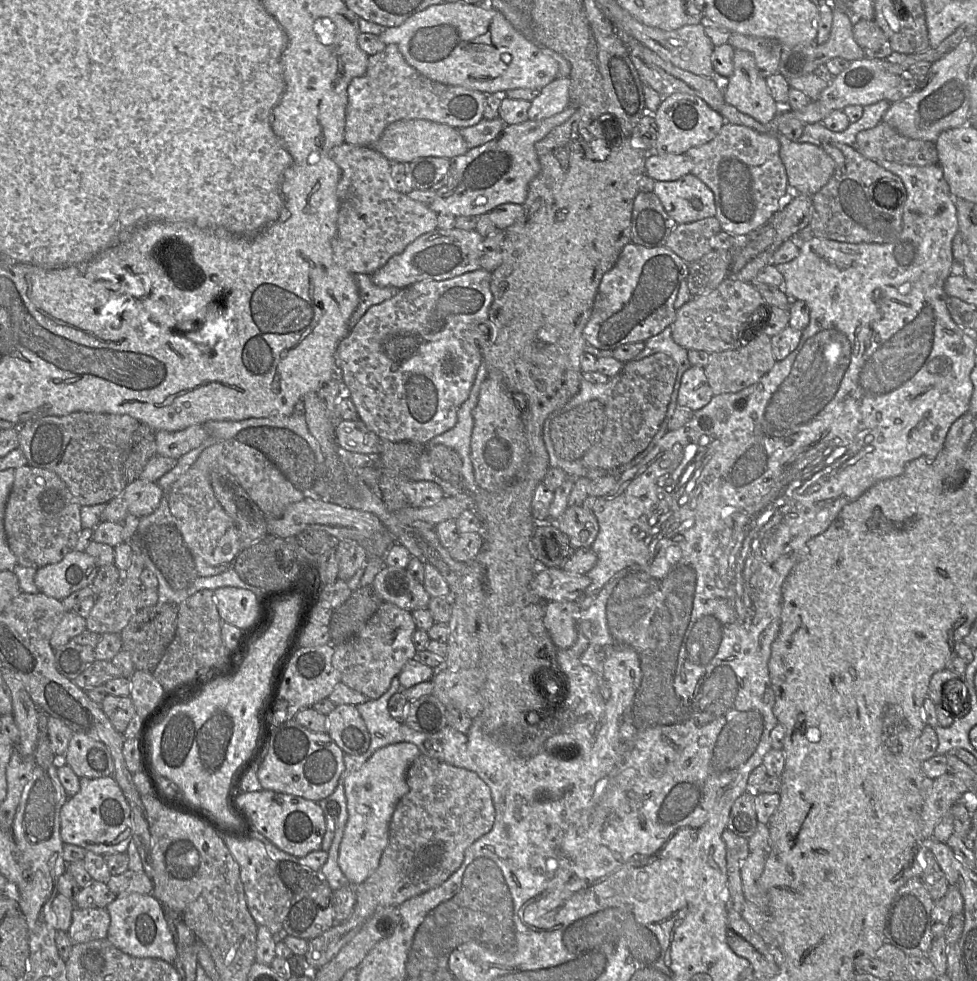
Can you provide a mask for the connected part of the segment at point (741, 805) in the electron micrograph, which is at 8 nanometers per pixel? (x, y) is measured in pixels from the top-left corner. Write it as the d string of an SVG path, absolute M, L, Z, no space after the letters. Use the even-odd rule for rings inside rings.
M752 790L739 796L732 805L726 829L747 840L754 834L758 821L754 807L755 792Z

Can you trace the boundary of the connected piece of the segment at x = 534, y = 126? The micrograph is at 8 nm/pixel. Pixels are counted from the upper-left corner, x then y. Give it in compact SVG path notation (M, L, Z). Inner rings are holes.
M569 106L561 113L544 119L509 124L495 139L483 145L471 147L466 153L451 159L449 172L444 182L435 189L436 197L427 205L437 214L449 214L455 217L479 216L505 203L523 205L527 197L529 183L540 170L535 144L543 139L553 128L567 121L574 111L574 107Z

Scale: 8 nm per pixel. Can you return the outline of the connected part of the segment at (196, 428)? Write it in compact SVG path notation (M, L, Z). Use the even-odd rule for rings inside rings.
M192 425L175 432L156 431L156 454L179 459L200 446L207 437L208 434L203 425Z

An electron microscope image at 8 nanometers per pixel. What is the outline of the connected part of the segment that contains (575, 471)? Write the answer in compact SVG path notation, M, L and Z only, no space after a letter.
M549 417L544 423L543 427L543 439L545 442L545 446L547 449L547 452L549 454L549 465L550 467L556 467L560 468L565 471L568 478L579 478L579 477L585 477L589 478L591 480L594 480L596 478L610 475L610 476L619 476L622 473L624 473L626 470L630 469L634 465L636 465L638 462L640 462L656 445L656 443L651 443L648 445L648 447L641 453L639 453L635 458L633 458L631 461L622 464L618 467L612 468L612 469L601 469L597 467L591 467L581 464L580 459L574 459L574 460L566 460L559 458L553 447L553 443L551 440L550 432L549 432Z

